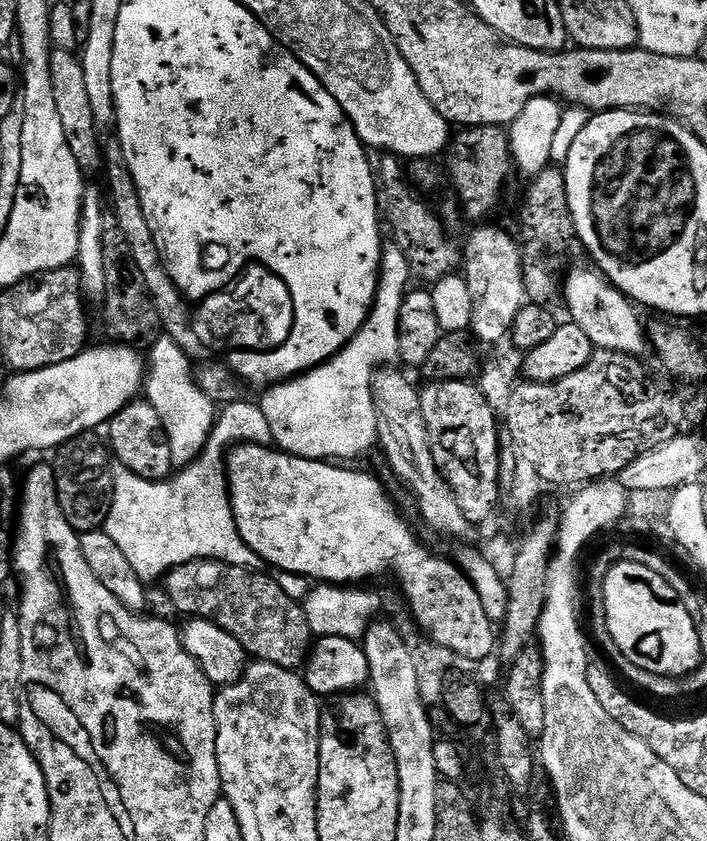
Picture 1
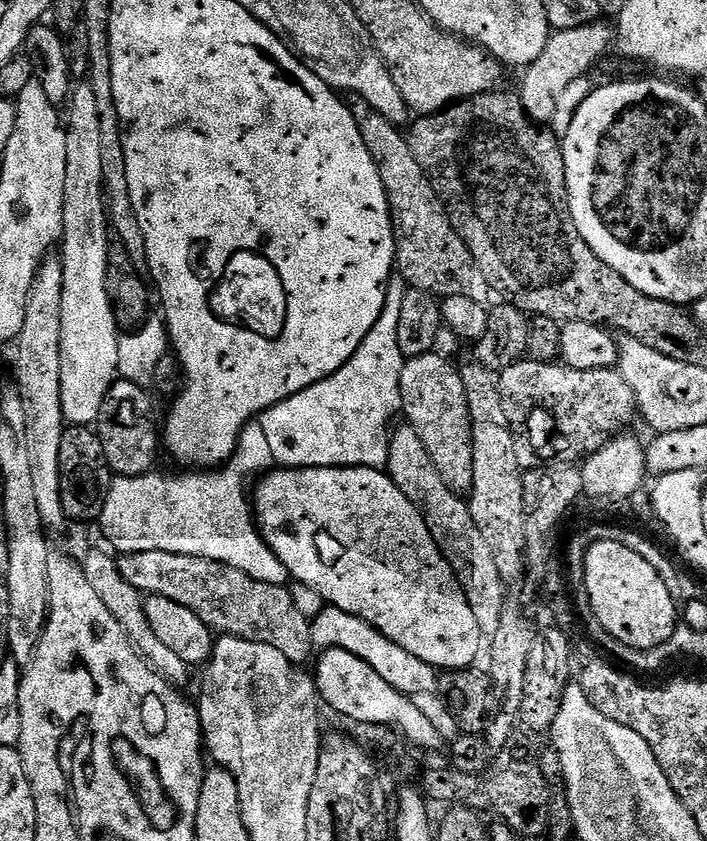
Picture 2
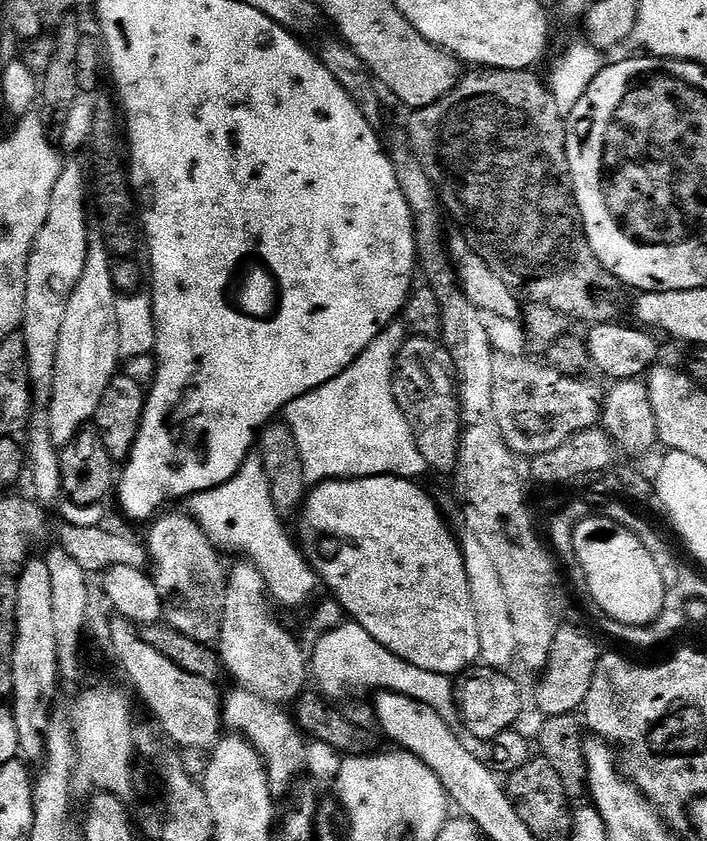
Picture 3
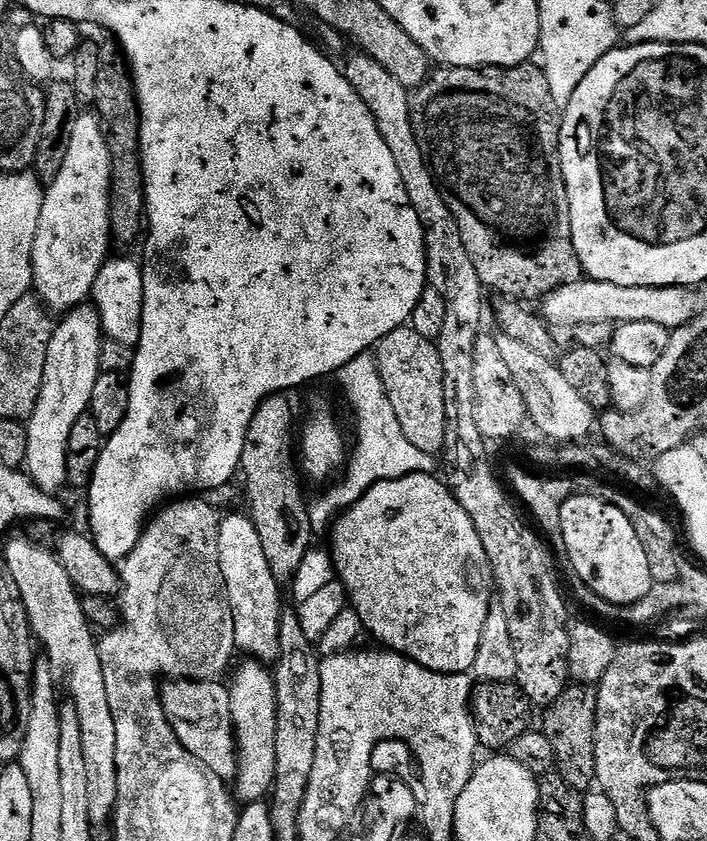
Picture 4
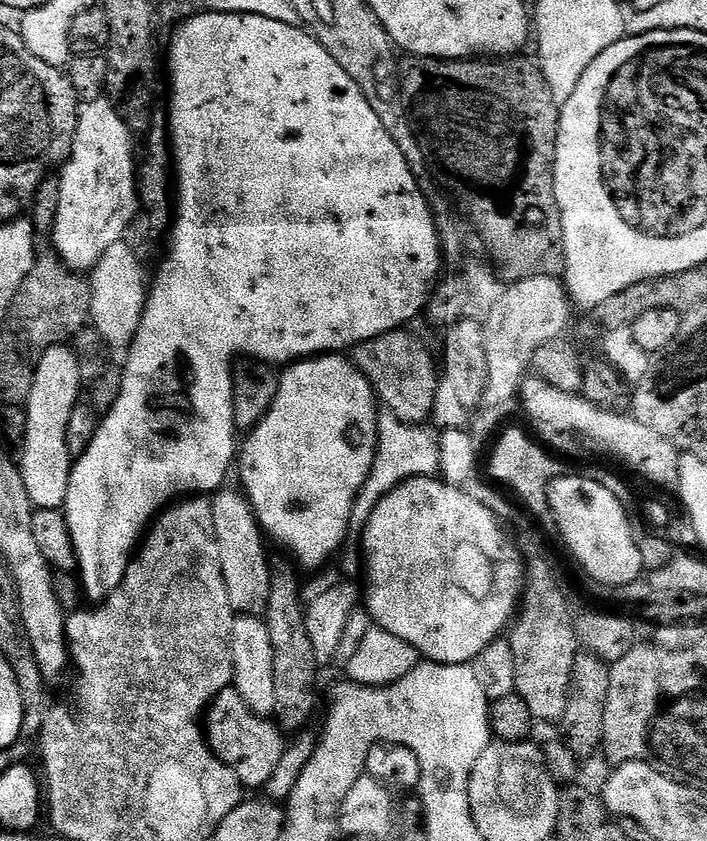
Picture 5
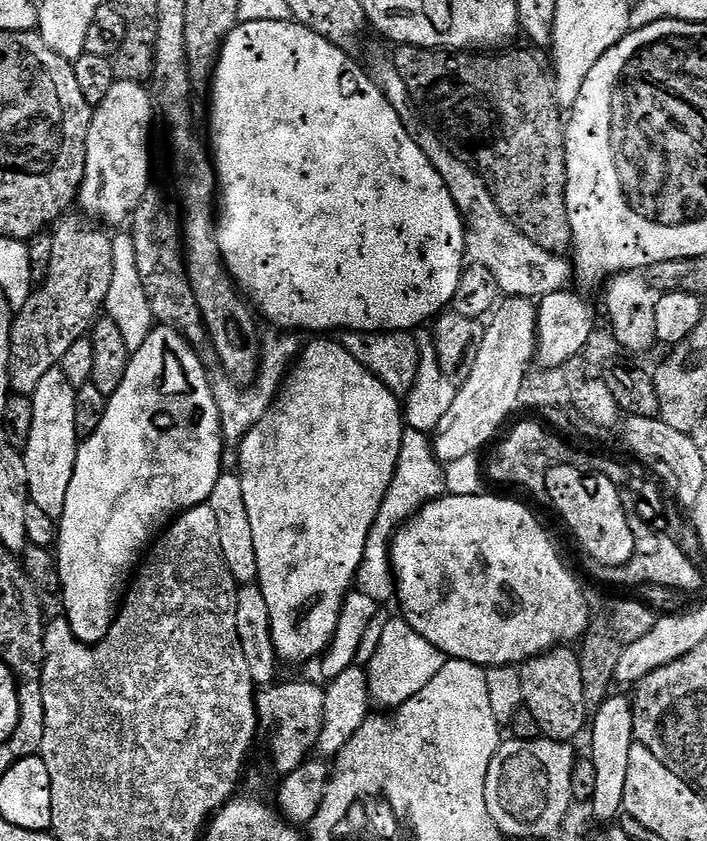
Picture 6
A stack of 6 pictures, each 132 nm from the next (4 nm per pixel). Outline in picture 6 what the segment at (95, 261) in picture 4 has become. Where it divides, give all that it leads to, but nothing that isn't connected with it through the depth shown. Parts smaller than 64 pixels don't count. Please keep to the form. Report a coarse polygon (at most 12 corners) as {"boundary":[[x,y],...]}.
{"boundary":[[149,89],[95,105],[78,204],[125,223],[148,188]]}

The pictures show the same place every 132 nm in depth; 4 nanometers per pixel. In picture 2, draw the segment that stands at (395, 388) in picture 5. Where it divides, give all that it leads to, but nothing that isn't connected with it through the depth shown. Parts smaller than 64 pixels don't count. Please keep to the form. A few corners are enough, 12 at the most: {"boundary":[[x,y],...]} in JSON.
{"boundary":[[430,351],[405,359],[400,399],[442,482],[474,478],[460,369]]}

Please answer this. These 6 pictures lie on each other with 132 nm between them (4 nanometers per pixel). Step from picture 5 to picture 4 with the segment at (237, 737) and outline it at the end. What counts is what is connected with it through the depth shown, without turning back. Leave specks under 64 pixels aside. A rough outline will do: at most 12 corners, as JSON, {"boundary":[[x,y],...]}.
{"boundary":[[173,679],[160,705],[178,742],[235,781],[230,694],[210,680]]}

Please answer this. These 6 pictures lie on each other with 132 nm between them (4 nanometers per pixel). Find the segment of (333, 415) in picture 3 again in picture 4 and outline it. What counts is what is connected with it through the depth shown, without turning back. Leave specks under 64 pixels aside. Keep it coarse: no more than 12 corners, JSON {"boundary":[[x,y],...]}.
{"boundary":[[371,351],[340,388],[356,419],[346,471],[309,503],[327,529],[378,482],[432,474],[398,426]]}

